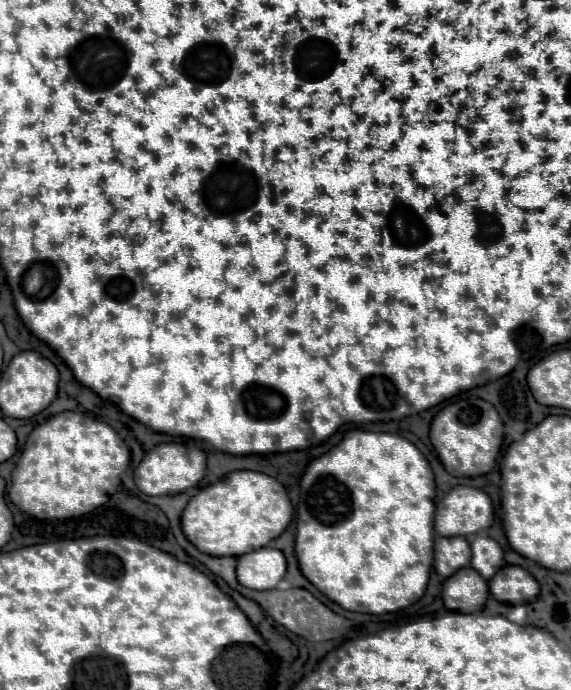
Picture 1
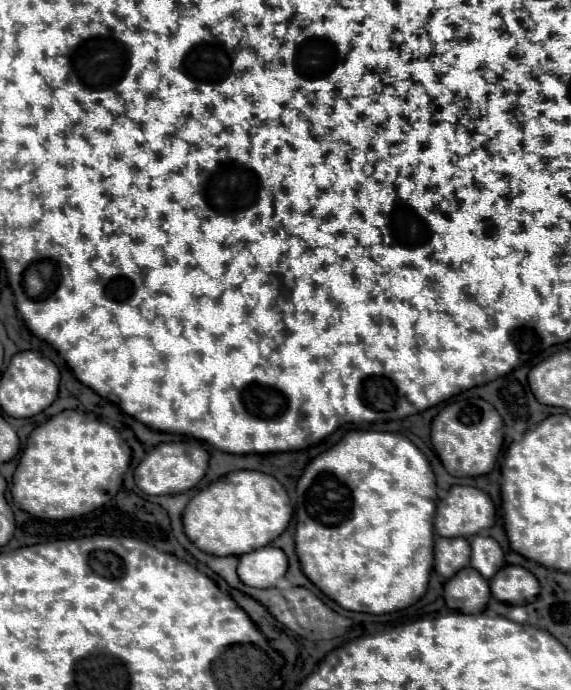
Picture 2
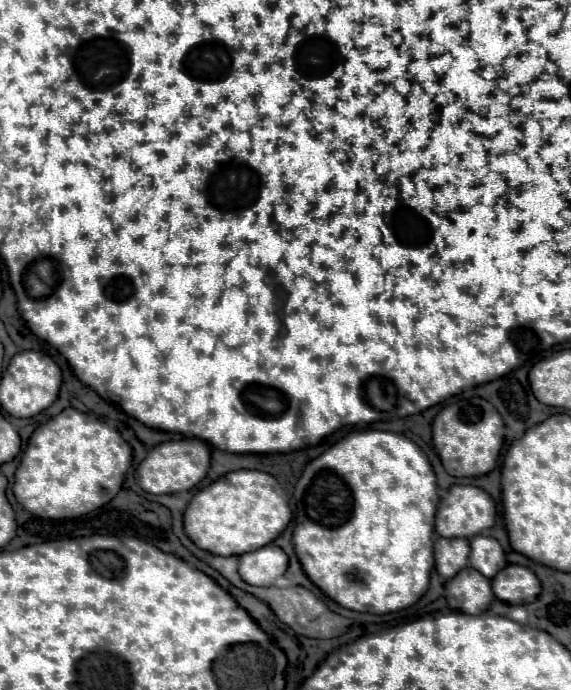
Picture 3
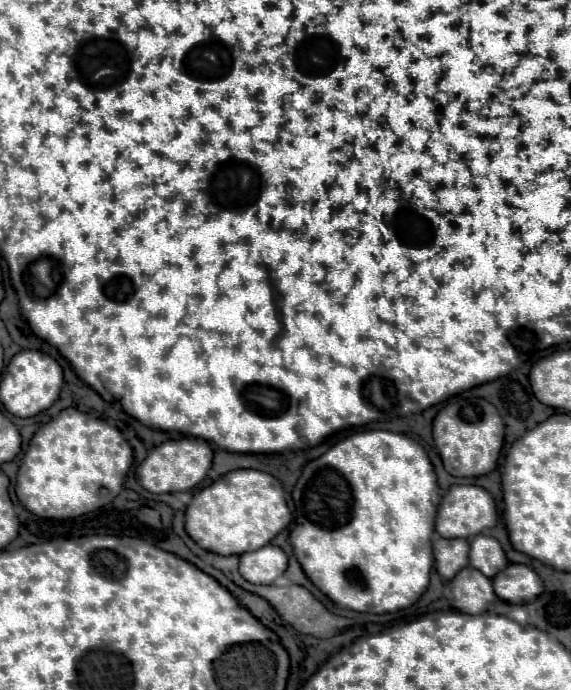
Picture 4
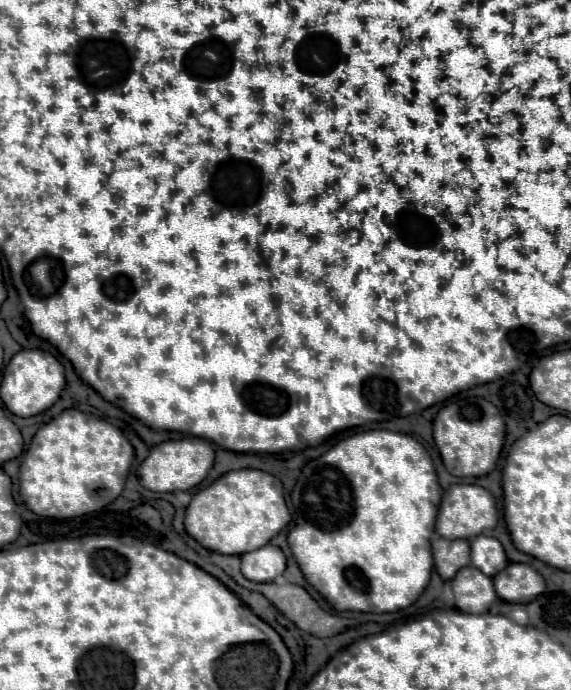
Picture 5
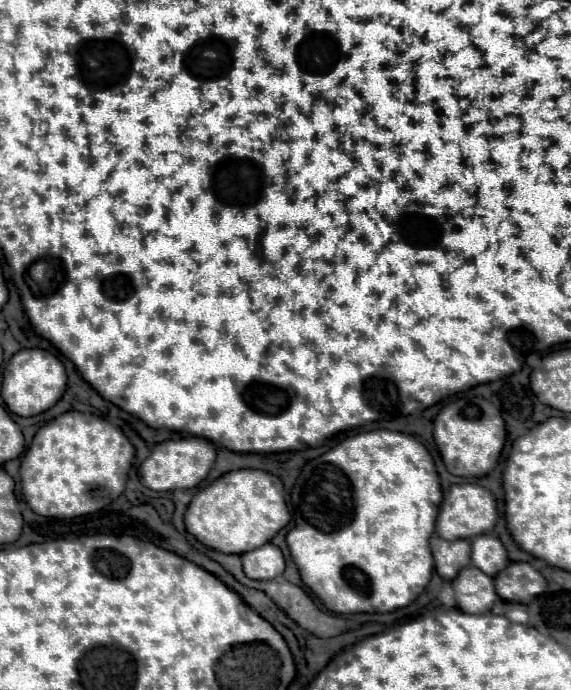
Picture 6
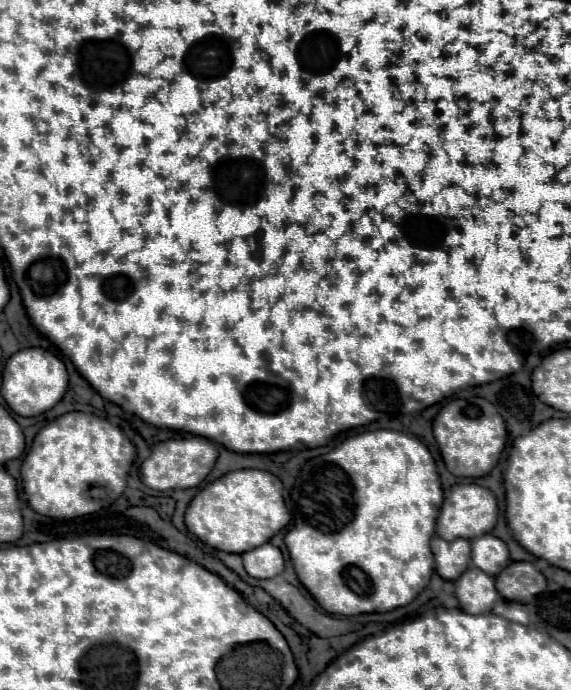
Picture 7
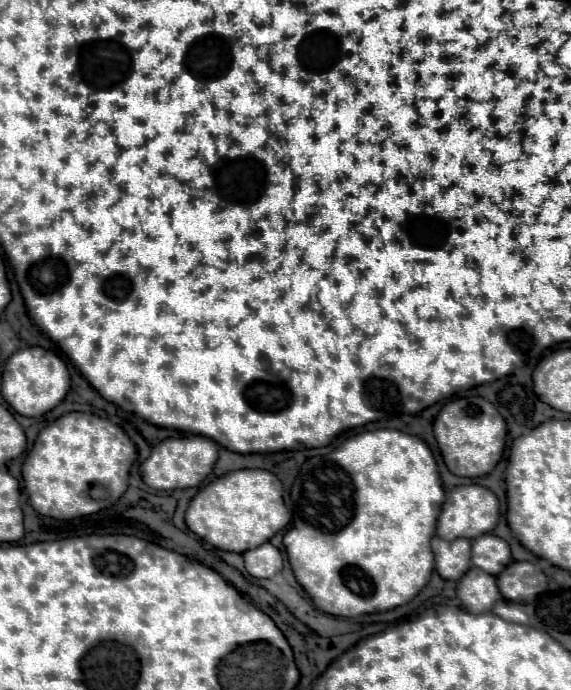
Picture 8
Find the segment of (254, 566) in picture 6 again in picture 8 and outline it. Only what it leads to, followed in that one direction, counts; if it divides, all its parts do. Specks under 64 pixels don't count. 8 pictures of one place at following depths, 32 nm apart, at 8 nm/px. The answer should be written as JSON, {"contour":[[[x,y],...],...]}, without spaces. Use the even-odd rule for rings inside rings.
{"contour":[[[270,542],[242,554],[244,566],[254,578],[272,578],[282,570],[282,554]]]}

